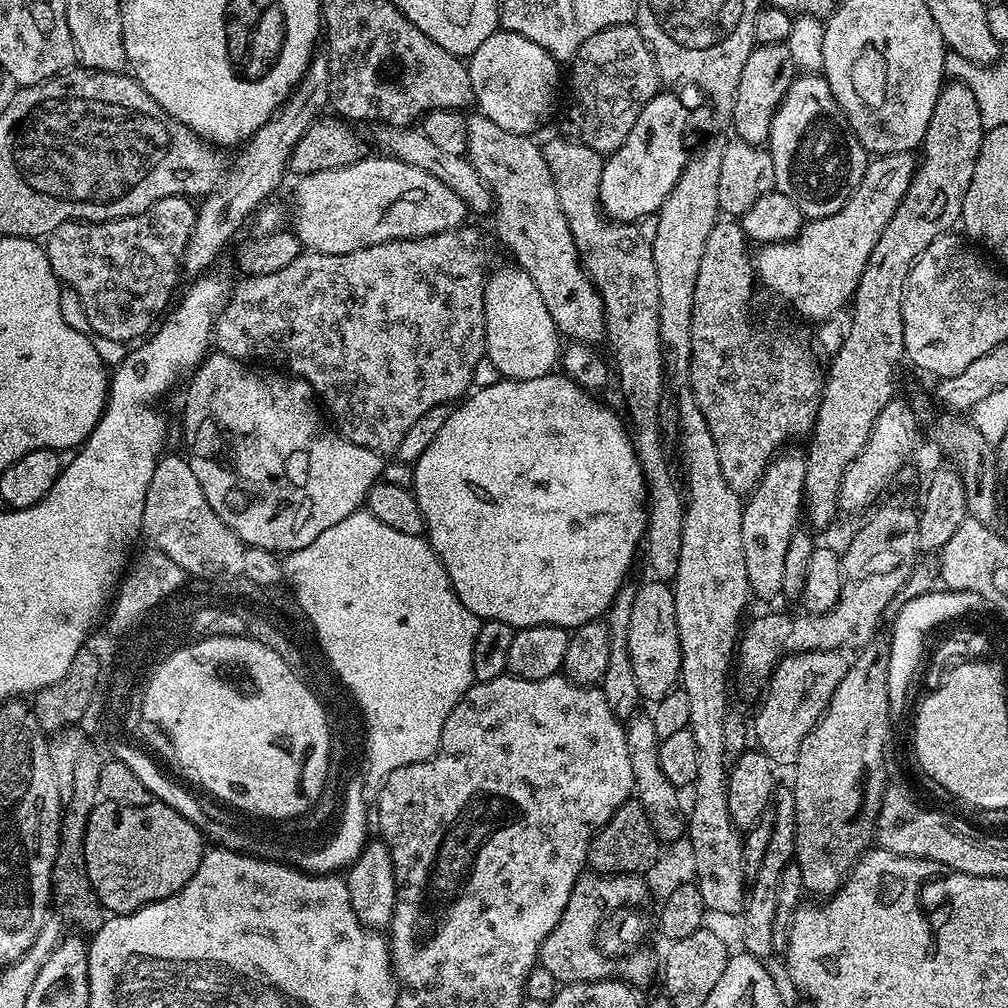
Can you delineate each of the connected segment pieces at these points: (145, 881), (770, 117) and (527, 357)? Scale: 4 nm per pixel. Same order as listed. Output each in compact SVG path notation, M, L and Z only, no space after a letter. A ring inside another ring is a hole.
M100 800L94 806L86 826L84 857L88 877L105 909L112 914L137 912L142 906L180 892L182 886L194 878L194 870L198 870L205 851L206 841L200 831L182 818L178 810L159 802L146 806L122 806L118 802Z
M787 43L757 44L752 49L750 58L746 58L746 66L742 66L742 78L738 78L738 94L730 113L732 128L736 131L733 132L735 139L767 145L778 106L786 98L797 75L798 69Z
M519 266L500 268L484 285L484 351L505 380L549 375L562 356L562 337L556 330L538 286Z

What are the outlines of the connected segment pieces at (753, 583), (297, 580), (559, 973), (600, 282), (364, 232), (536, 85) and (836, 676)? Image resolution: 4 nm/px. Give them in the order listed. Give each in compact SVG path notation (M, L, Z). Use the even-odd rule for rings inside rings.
M779 453L770 463L750 493L742 514L742 554L746 554L746 578L751 595L760 600L772 600L782 593L782 573L790 538L798 530L804 506L806 466L801 453Z
M361 510L342 518L342 522L330 526L330 530L322 530L322 534L318 534L318 538L314 538L314 542L310 542L310 546L302 546L302 550L287 553L282 560L282 576L286 584L288 580L293 594L296 595L295 603L302 609L308 607L310 627L319 630L324 635L324 645L319 648L322 656L332 663L332 668L340 675L341 682L352 691L353 698L360 703L359 711L372 719L370 725L372 727L372 745L366 757L369 776L367 779L382 782L390 773L402 766L410 766L414 762L430 759L440 749L440 735L450 710L454 710L454 706L474 683L472 674L474 638L478 638L478 630L482 621L470 610L466 610L466 606L462 606L462 602L446 574L444 563L440 561L438 554L427 539L424 536L402 534L402 530L394 530L391 526L386 526L386 522L379 520L374 513Z
M588 870L581 874L566 902L566 910L562 910L562 918L558 918L558 926L554 926L554 930L546 934L546 942L542 942L539 967L550 970L550 974L554 974L561 985L619 978L632 985L633 989L641 990L655 976L657 979L657 957L655 960L648 952L632 950L619 958L613 958L605 955L598 943L601 925L609 917L621 910L636 910L641 907L639 904L648 896L648 884L644 879L643 875L630 872L601 876L598 872Z
M564 134L543 141L542 147L556 183L562 214L566 214L570 234L574 234L574 246L579 251L581 264L603 300L606 340L617 360L618 380L633 428L633 443L642 449L640 465L648 485L648 530L642 544L642 556L648 559L648 568L652 571L649 573L655 579L672 582L678 574L678 554L682 554L686 500L681 487L679 490L672 481L668 460L656 433L660 428L658 416L666 380L658 326L658 276L651 241L636 229L639 227L635 223L610 222L604 215L600 206L600 183L605 157L601 153ZM643 424L652 432L644 433L640 429Z
M365 158L357 164L301 176L292 196L291 227L303 247L322 254L350 254L391 240L450 232L465 223L462 198L434 174L401 160Z
M503 30L493 31L480 44L475 45L472 54L472 60L469 59L467 65L474 104L475 107L480 107L477 108L479 115L490 118L490 122L495 122L502 126L502 130L510 130L514 134L526 136L535 133L535 128L552 112L552 103L556 100L556 83L559 80L561 83L562 80L561 65L545 48L538 46L538 42L532 42L517 32Z
M794 652L784 657L772 670L772 679L768 681L759 701L760 709L754 720L754 740L759 751L768 755L773 765L795 765L798 750L802 750L802 742L806 734L815 728L820 715L828 708L834 690L838 690L838 682L846 674L849 661L844 660L845 653L835 652Z

